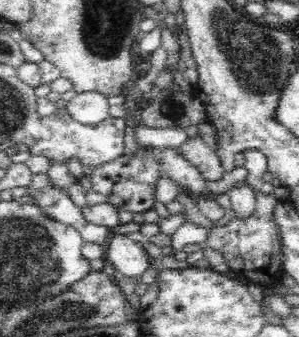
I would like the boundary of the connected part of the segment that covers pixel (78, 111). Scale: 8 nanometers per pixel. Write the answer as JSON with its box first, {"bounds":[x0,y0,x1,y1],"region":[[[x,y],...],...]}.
{"bounds":[66,93,109,128],"region":[[[77,93],[77,96],[67,102],[66,112],[76,124],[95,128],[103,124],[109,114],[108,98],[99,93]]]}

